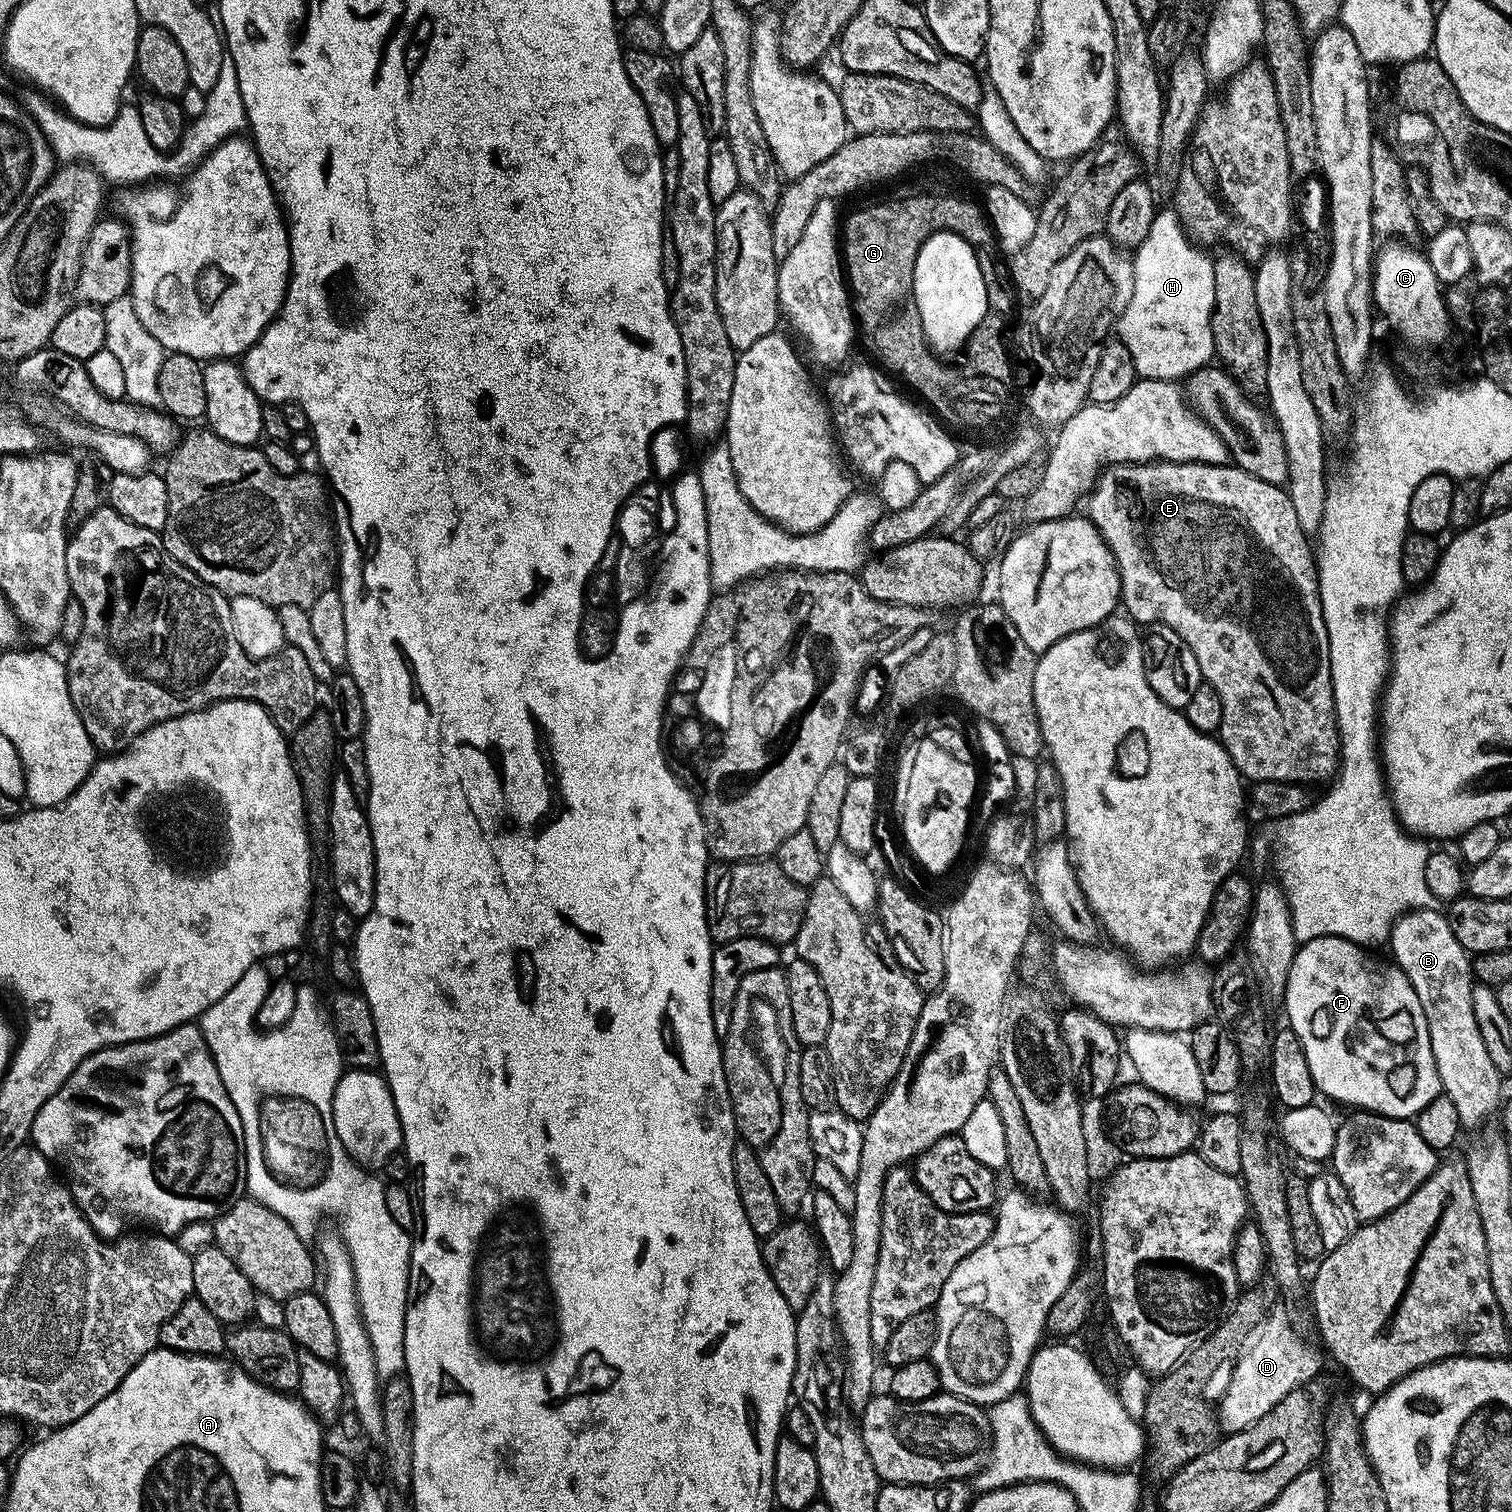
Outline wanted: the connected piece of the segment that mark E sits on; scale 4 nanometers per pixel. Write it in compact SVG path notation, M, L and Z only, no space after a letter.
M1145 460L1145 461L1143 461L1143 462L1129 462L1129 463L1126 463L1126 464L1114 464L1114 465L1111 465L1111 466L1108 466L1108 467L1105 467L1105 468L1104 468L1104 469L1103 469L1103 471L1101 471L1101 472L1100 472L1100 473L1099 473L1099 476L1098 476L1098 479L1097 479L1097 480L1096 480L1096 482L1095 482L1095 484L1094 484L1094 487L1093 487L1093 488L1092 488L1092 489L1091 489L1091 491L1089 491L1089 492L1088 492L1088 493L1087 493L1087 496L1086 496L1086 501L1087 501L1087 500L1088 500L1088 512L1087 512L1087 511L1086 511L1086 516L1087 516L1087 519L1089 519L1089 520L1091 520L1091 521L1092 521L1092 524L1093 524L1093 526L1095 526L1095 528L1097 528L1097 529L1098 529L1098 530L1099 530L1099 531L1100 531L1100 537L1101 537L1101 538L1103 538L1103 539L1104 539L1104 541L1106 541L1106 543L1108 543L1108 548L1109 548L1109 550L1111 550L1111 552L1112 552L1112 557L1113 557L1113 558L1114 558L1114 559L1116 559L1116 569L1118 569L1118 570L1119 570L1119 572L1120 572L1120 598L1121 598L1121 601L1122 601L1122 608L1125 608L1125 610L1124 610L1124 609L1123 609L1123 611L1124 611L1124 612L1125 612L1125 613L1127 613L1127 615L1128 615L1128 616L1129 616L1129 617L1131 617L1131 619L1132 619L1132 620L1133 620L1133 621L1135 621L1135 623L1136 623L1136 624L1137 624L1137 625L1140 625L1140 626L1147 626L1147 625L1149 625L1149 624L1165 624L1165 625L1166 625L1166 626L1170 626L1170 630L1174 630L1174 634L1178 634L1178 638L1182 638L1182 639L1183 639L1183 640L1184 640L1184 641L1185 641L1185 642L1186 642L1186 646L1190 646L1190 650L1194 650L1194 658L1198 658L1198 666L1199 666L1199 667L1200 667L1200 675L1201 675L1201 677L1202 677L1202 680L1203 680L1203 683L1206 683L1206 684L1209 684L1209 685L1210 685L1210 686L1214 686L1214 690L1218 690L1218 698L1222 698L1222 722L1221 722L1221 723L1220 723L1220 731L1219 731L1219 733L1218 733L1218 739L1219 739L1219 741L1220 741L1220 743L1221 743L1221 744L1223 744L1223 746L1224 746L1224 749L1225 749L1225 750L1227 750L1227 751L1228 751L1228 757L1230 757L1230 759L1232 759L1232 761L1233 761L1233 762L1234 762L1234 766L1235 766L1235 767L1236 767L1236 769L1238 769L1238 770L1239 770L1239 772L1240 772L1240 774L1241 774L1241 777L1244 777L1244 778L1249 778L1249 777L1248 777L1248 776L1252 776L1252 777L1251 777L1251 778L1267 778L1267 779L1269 779L1269 780L1289 780L1289 781L1290 781L1290 782L1291 782L1291 783L1292 783L1292 784L1302 784L1302 785L1305 785L1305 786L1313 786L1313 785L1312 785L1312 784L1316 784L1316 783L1318 783L1318 782L1319 782L1319 780L1328 780L1328 779L1329 779L1329 780L1328 780L1328 781L1331 781L1331 780L1332 780L1332 779L1333 779L1333 777L1335 777L1335 776L1336 776L1336 775L1337 775L1337 772L1338 772L1338 769L1339 769L1339 767L1340 767L1340 735L1339 735L1339 734L1338 734L1338 730L1337 730L1337 729L1336 729L1336 711L1335 711L1335 710L1334 710L1334 698L1333 698L1333 697L1332 697L1332 683L1331 683L1331 682L1330 682L1330 672L1329 672L1329 670L1328 670L1328 666L1327 666L1327 663L1325 663L1325 661L1324 661L1324 660L1323 660L1323 659L1322 659L1322 652L1321 652L1321 649L1320 649L1320 652L1319 652L1319 650L1318 650L1318 649L1316 649L1316 640L1315 640L1315 638L1314 638L1314 637L1312 637L1312 628L1311 628L1311 626L1310 626L1310 625L1308 625L1308 624L1307 624L1307 622L1306 622L1306 621L1304 621L1304 612L1303 612L1303 610L1302 610L1302 609L1300 609L1300 596L1299 596L1299 594L1298 594L1298 593L1296 593L1296 587L1298 587L1298 586L1299 586L1299 584L1300 584L1300 583L1302 583L1302 582L1303 582L1303 580L1304 580L1304 579L1306 579L1306 578L1307 578L1307 576L1308 576L1308 579L1309 579L1309 576L1310 576L1310 569L1311 569L1311 568L1312 568L1312 567L1313 567L1313 564L1314 564L1314 560L1313 560L1313 557L1312 557L1312 556L1311 556L1311 555L1310 555L1310 548L1309 548L1309 552L1308 552L1308 544L1307 544L1307 542L1306 542L1306 541L1304 541L1304 540L1307 540L1307 539L1306 539L1306 534L1305 534L1305 532L1303 532L1303 531L1302 531L1302 529L1301 529L1301 528L1300 528L1300 523L1299 523L1299 522L1298 522L1298 520L1297 520L1297 518L1296 518L1296 515L1295 515L1295 514L1294 514L1294 508L1293 508L1293 506L1292 506L1292 503L1291 503L1291 502L1290 502L1290 498L1289 498L1289 497L1288 497L1288 493L1287 493L1287 491L1285 491L1285 489L1284 489L1284 488L1283 488L1283 487L1281 487L1281 485L1278 485L1278 484L1271 484L1271 483L1270 483L1270 482L1262 482L1262 478L1254 478L1254 474L1246 474L1246 470L1242 470L1242 469L1241 469L1241 468L1237 468L1237 467L1235 467L1235 466L1229 466L1229 465L1228 465L1228 464L1199 464L1199 463L1198 463L1198 462L1186 462L1186 463L1185 463L1185 464L1183 464L1183 463L1182 463L1182 462L1176 462L1176 461L1174 461L1174 460Z

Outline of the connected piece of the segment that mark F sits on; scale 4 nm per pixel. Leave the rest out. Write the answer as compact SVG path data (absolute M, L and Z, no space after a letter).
M1338 936L1314 938L1301 943L1296 950L1296 957L1290 966L1290 974L1286 982L1282 1009L1288 1015L1287 1027L1298 1034L1298 1042L1302 1042L1302 1050L1306 1050L1306 1062L1310 1062L1310 1078L1316 1083L1317 1093L1321 1097L1329 1096L1340 1104L1349 1104L1349 1109L1377 1112L1380 1116L1389 1116L1395 1120L1415 1118L1434 1097L1441 1095L1440 1079L1434 1066L1434 1054L1430 1050L1430 1030L1426 1026L1426 1014L1422 1014L1422 1002L1418 1002L1418 994L1414 994L1414 986L1410 986L1410 978L1406 978L1403 970L1394 962L1383 964L1375 960L1361 945Z

